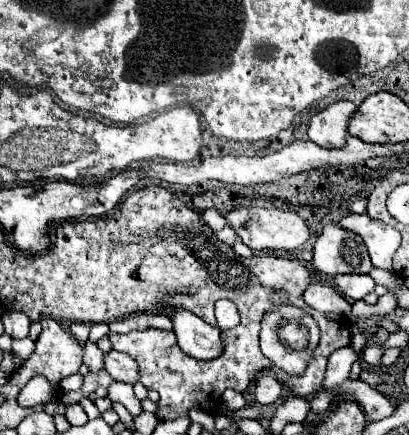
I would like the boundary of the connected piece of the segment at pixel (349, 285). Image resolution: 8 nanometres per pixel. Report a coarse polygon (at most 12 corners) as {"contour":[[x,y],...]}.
{"contour":[[367,274],[335,278],[339,292],[361,300],[373,292],[375,282]]}

